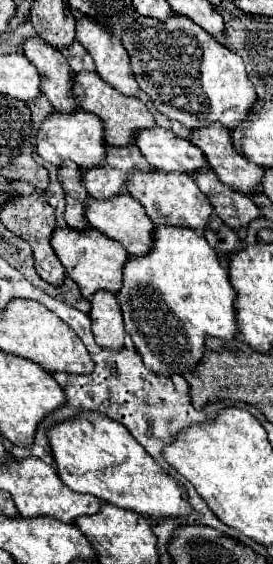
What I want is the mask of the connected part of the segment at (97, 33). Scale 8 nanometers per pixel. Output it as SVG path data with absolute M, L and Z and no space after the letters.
M83 16L77 20L77 40L93 56L97 74L107 84L117 88L121 94L135 96L139 92L139 84L131 72L129 54L119 38L111 36L95 20Z

